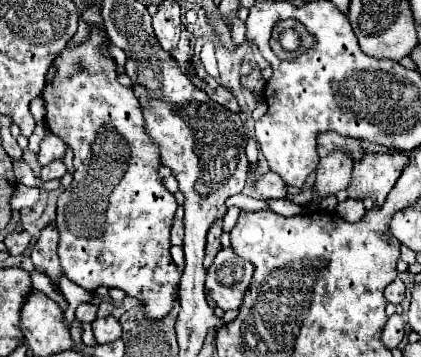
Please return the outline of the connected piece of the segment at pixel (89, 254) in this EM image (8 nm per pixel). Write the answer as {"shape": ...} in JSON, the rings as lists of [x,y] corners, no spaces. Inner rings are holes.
{"shape":[[[92,28],[88,42],[80,48],[64,48],[64,52],[54,60],[58,72],[46,82],[46,90],[42,94],[50,132],[60,136],[74,150],[74,182],[70,188],[60,192],[56,210],[60,266],[64,276],[84,290],[94,292],[98,286],[120,288],[126,296],[132,296],[144,304],[144,314],[148,320],[162,320],[162,316],[168,316],[174,306],[180,282],[180,270],[170,256],[170,226],[178,204],[162,186],[162,178],[156,172],[160,166],[160,156],[156,154],[156,144],[144,130],[140,102],[130,88],[118,84],[116,62],[102,54],[108,48],[108,40],[104,40],[102,50],[98,48],[102,40],[104,32]]]}

